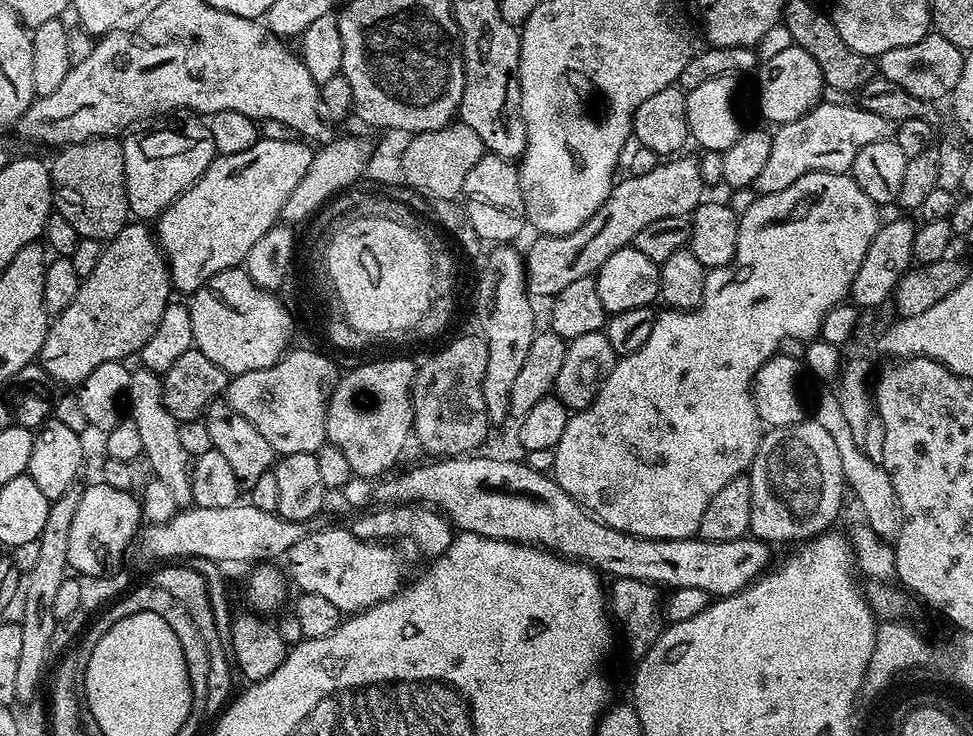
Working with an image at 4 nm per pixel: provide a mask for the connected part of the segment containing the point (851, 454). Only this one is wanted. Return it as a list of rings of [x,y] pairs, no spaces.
[[[829,390],[820,396],[816,404],[814,418],[822,430],[834,438],[834,446],[838,450],[838,458],[842,458],[842,474],[847,491],[856,495],[860,508],[864,511],[863,523],[882,540],[895,542],[900,536],[900,507],[898,506],[898,494],[894,494],[894,482],[890,482],[890,474],[886,474],[883,464],[871,461],[866,454],[858,448],[850,434],[848,423],[838,406],[838,398],[835,391]]]

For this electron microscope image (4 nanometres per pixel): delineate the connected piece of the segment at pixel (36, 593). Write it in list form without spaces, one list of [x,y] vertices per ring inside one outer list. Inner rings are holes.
[[[73,486],[66,494],[51,501],[46,514],[46,526],[42,526],[42,534],[38,542],[38,559],[34,561],[34,570],[26,574],[22,584],[22,604],[24,613],[18,617],[22,630],[22,650],[18,657],[18,678],[14,678],[16,687],[15,699],[20,702],[33,701],[40,688],[40,679],[44,676],[44,667],[50,664],[47,644],[53,635],[56,619],[54,618],[54,601],[57,590],[69,575],[68,555],[70,554],[70,526],[74,522],[74,513],[78,510],[78,502],[82,502],[84,488]]]

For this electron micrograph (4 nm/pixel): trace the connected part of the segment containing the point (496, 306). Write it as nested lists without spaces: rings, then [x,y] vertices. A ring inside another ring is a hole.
[[[497,245],[490,251],[476,290],[476,316],[479,333],[487,342],[486,375],[482,384],[489,421],[496,425],[509,417],[509,394],[514,379],[526,362],[526,355],[538,331],[532,310],[533,301],[527,293],[527,272],[523,255],[513,245]]]

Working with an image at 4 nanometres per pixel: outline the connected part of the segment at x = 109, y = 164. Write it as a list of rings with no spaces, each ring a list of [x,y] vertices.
[[[99,136],[81,144],[70,144],[59,149],[60,152],[50,160],[52,173],[52,202],[55,215],[66,218],[81,238],[107,242],[117,236],[129,223],[128,195],[126,194],[126,170],[124,169],[124,146],[119,139]]]

